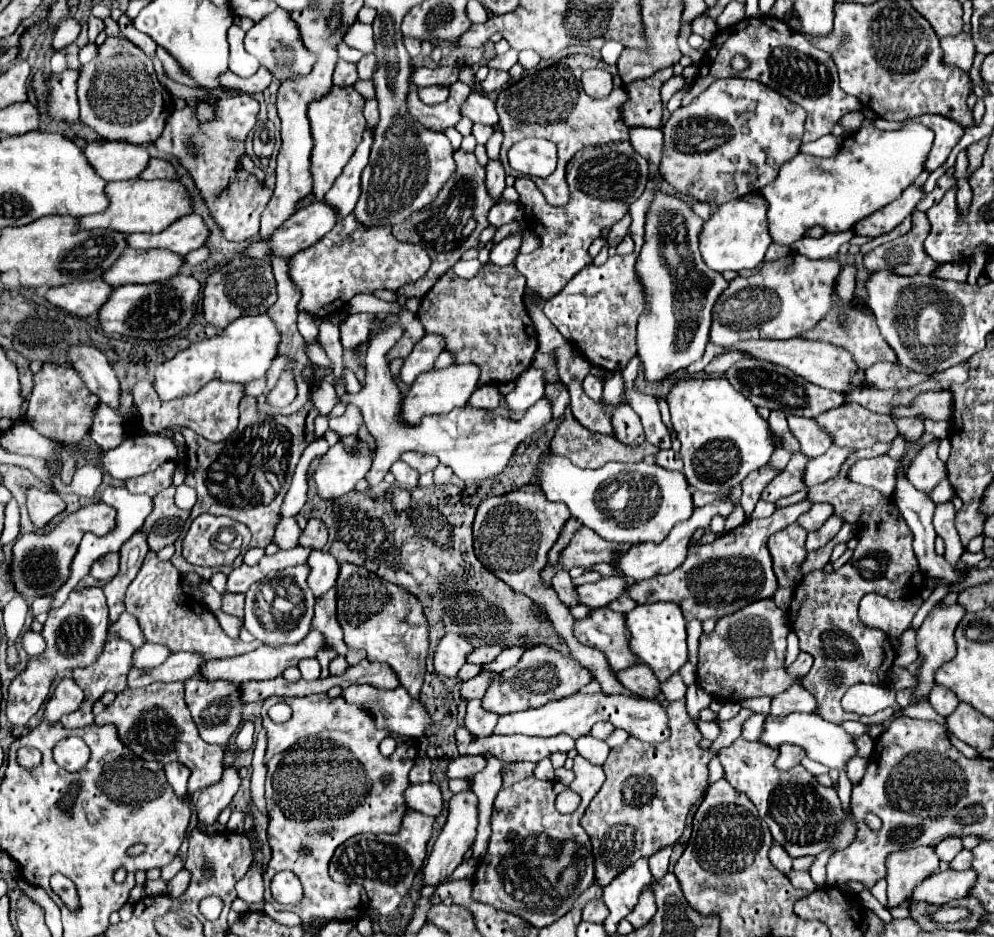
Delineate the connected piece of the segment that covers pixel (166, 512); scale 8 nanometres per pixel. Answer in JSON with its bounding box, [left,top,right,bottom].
[142,485,190,551]

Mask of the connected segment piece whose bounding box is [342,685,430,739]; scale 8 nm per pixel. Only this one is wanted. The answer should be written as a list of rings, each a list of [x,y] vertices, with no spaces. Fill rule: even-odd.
[[[352,685],[348,689],[342,691],[342,697],[346,699],[346,703],[354,703],[358,707],[364,707],[372,717],[378,729],[386,729],[390,733],[398,733],[398,735],[406,735],[406,737],[424,737],[424,731],[430,723],[428,711],[424,709],[420,699],[412,699],[406,689],[396,687],[396,689],[380,689],[374,685]]]

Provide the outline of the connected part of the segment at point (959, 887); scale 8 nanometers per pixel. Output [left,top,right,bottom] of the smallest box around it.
[908,871,974,905]

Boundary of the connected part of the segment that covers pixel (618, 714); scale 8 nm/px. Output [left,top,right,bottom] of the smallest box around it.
[494,693,670,743]

